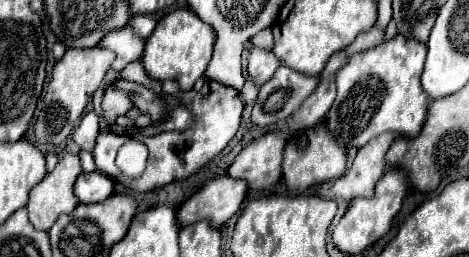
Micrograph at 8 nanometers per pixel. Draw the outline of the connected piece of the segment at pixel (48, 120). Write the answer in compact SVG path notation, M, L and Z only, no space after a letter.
M100 47L66 49L64 57L54 65L54 71L52 71L52 77L48 83L48 91L42 99L42 107L40 107L40 113L36 117L34 133L36 133L38 143L60 145L72 135L72 131L74 131L78 119L82 117L90 97L100 87L106 71L110 69L112 59L114 59L112 51L100 49Z

